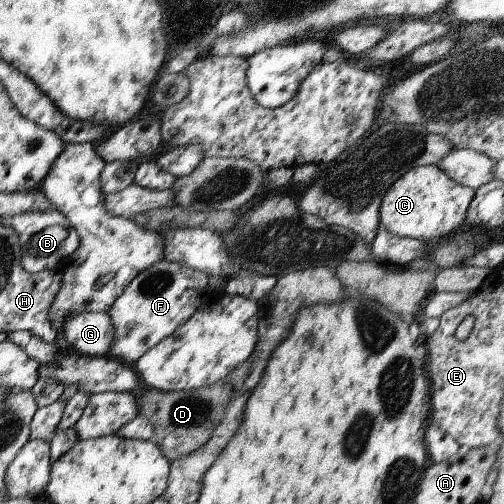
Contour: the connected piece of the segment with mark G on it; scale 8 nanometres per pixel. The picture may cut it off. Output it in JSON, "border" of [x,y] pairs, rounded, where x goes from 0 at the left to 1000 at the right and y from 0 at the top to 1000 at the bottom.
{"border":[[[145,621],[133,625],[119,679],[159,704],[216,706],[226,649],[214,621]]]}

